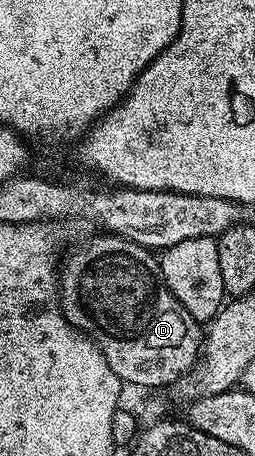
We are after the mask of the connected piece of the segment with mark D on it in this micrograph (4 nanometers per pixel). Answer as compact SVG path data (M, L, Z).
M109 233L97 234L92 236L87 243L80 244L75 249L74 255L67 257L66 264L63 267L61 264L57 293L64 317L75 329L81 331L83 335L89 335L94 340L94 343L100 349L100 353L104 353L104 361L108 361L108 365L112 365L112 373L116 373L116 377L122 380L123 384L130 385L130 383L135 383L138 387L169 388L177 383L179 379L189 375L191 367L197 363L204 338L203 324L199 320L194 319L192 313L188 313L188 309L184 309L184 305L180 305L178 298L170 292L162 276L162 265L159 256L151 248L136 245L132 241L122 239L119 235Z

